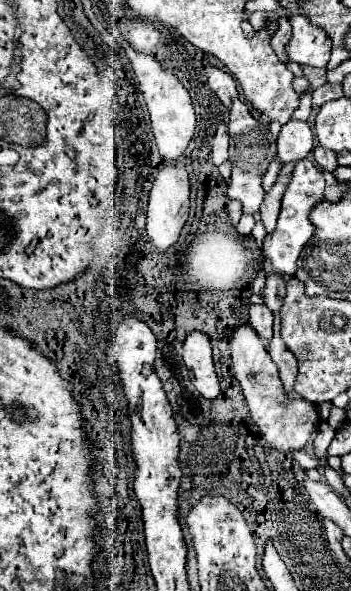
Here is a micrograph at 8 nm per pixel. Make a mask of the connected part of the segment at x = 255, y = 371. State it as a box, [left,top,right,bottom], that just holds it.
[229,324,321,452]

